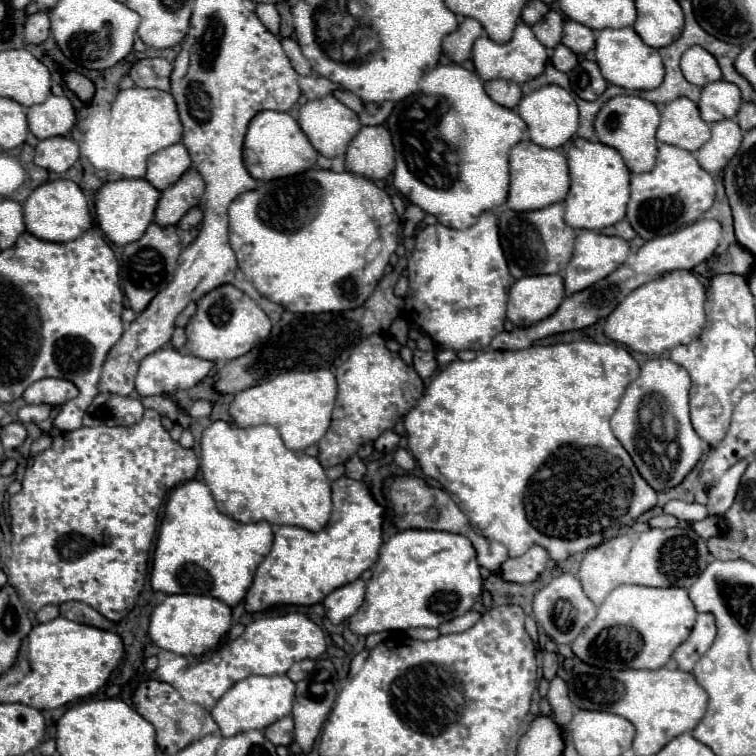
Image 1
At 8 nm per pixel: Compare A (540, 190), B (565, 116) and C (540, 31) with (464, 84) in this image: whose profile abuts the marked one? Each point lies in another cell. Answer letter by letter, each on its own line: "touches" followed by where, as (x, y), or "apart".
A: touches (509, 169)
B: touches (523, 120)
C: apart

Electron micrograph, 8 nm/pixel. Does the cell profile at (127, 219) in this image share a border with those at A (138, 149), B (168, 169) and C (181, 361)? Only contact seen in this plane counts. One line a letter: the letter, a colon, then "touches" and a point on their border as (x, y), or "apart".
A: touches (134, 177)
B: touches (151, 184)
C: apart

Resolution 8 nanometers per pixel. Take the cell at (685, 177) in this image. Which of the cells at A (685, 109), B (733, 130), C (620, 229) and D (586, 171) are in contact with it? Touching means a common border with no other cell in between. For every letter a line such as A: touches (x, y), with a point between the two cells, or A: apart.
A: touches (675, 145)
B: touches (700, 165)
C: touches (632, 227)
D: touches (626, 208)

